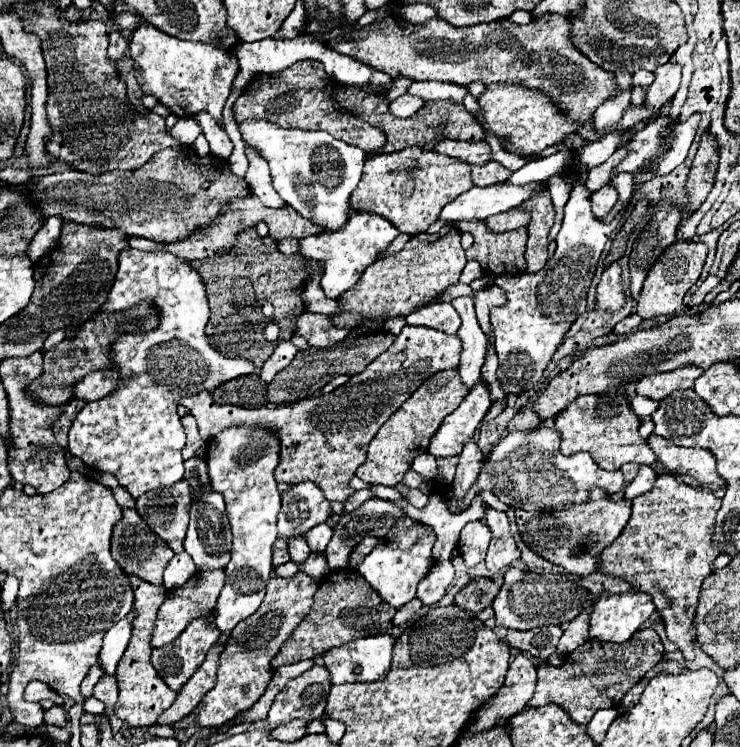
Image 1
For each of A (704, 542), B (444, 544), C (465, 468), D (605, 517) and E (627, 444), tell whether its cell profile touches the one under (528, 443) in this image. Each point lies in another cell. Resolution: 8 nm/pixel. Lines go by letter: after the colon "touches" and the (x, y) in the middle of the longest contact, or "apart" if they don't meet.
A: touches (647, 491)
B: touches (448, 506)
C: touches (466, 492)
D: touches (569, 507)
E: touches (579, 451)

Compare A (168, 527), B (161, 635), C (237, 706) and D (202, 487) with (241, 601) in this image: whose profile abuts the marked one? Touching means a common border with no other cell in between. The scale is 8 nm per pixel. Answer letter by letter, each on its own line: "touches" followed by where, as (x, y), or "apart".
A: apart
B: touches (220, 591)
C: touches (256, 608)
D: touches (225, 510)

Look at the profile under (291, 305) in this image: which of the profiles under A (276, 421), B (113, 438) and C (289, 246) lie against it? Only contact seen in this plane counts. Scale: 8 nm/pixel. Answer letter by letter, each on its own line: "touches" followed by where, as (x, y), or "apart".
A: apart
B: touches (220, 352)
C: touches (284, 253)

